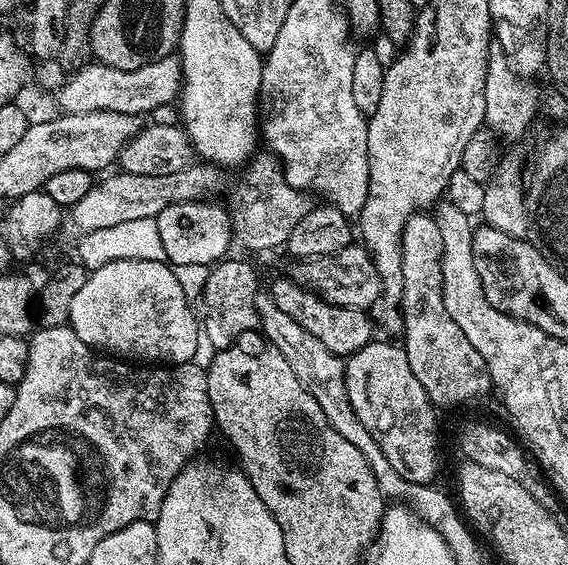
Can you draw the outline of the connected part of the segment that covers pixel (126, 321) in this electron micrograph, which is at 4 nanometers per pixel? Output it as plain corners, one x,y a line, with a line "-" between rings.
124,259
116,263
104,263
87,276
76,299
72,299
69,326
91,349
118,359
133,359
138,363
173,363
185,365
193,362
198,353
200,321
190,310
191,298
184,295
180,279
166,261
137,261

